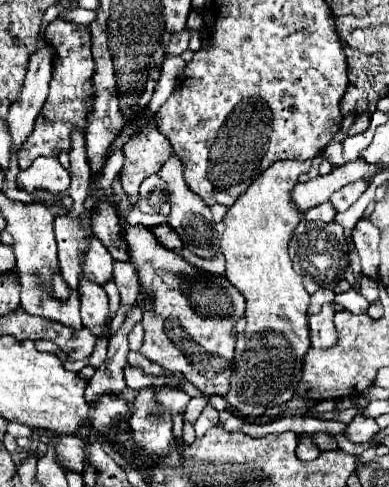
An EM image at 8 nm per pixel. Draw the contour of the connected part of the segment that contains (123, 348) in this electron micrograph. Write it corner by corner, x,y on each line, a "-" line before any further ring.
140,293
136,299
136,309
132,309
132,313
126,315
126,321
116,331
116,335
110,339
108,359
104,361
104,365
94,373
94,377
88,383
88,389
86,389
88,401
98,399
102,393
122,393
124,391
124,387
126,387
124,367
126,367
126,357
128,357
128,331
130,331
130,327
134,327
136,323
142,321
144,299
146,299
144,293

